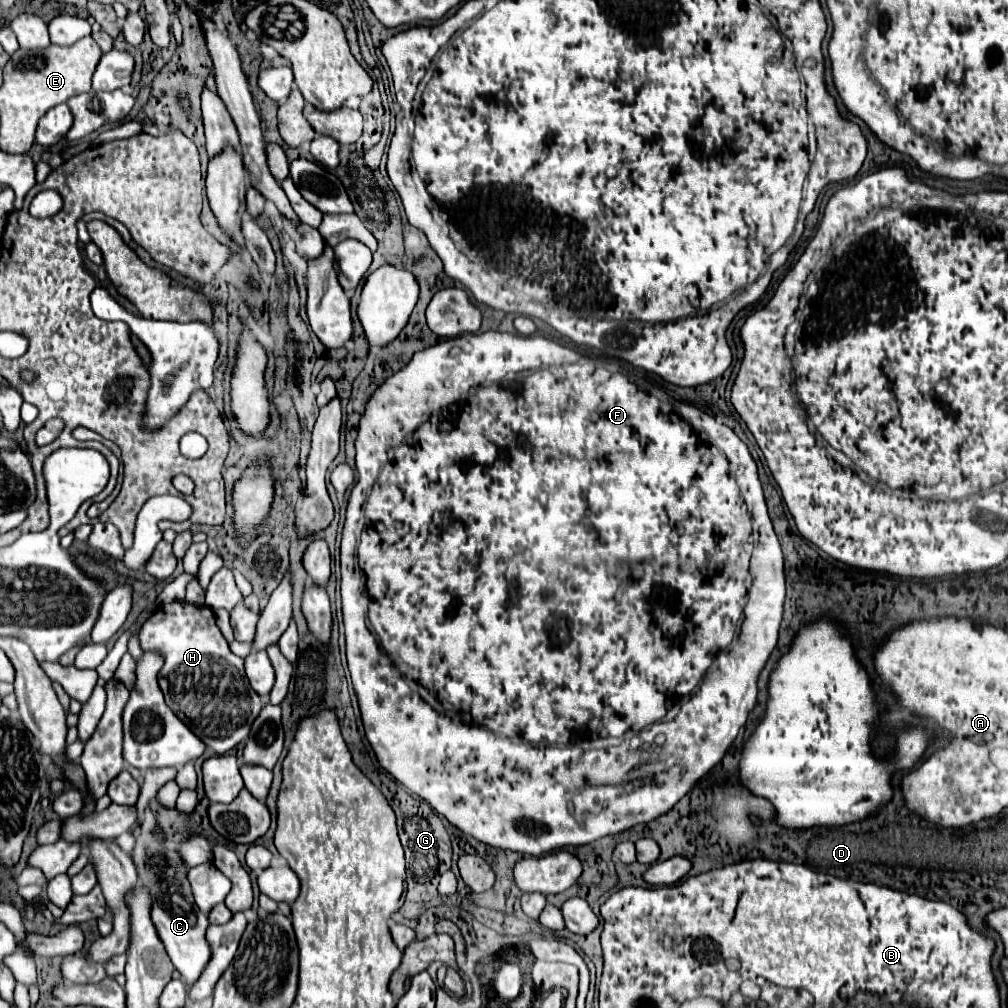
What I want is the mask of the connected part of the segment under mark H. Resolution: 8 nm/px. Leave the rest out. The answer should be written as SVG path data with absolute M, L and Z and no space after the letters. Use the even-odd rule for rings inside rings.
M189 602L161 604L143 624L139 640L143 650L159 650L165 654L165 664L159 672L165 702L207 748L215 754L225 754L247 740L251 724L265 704L245 676L243 658L229 650L211 608ZM215 698L221 698L221 702L247 698L247 708L213 708Z

